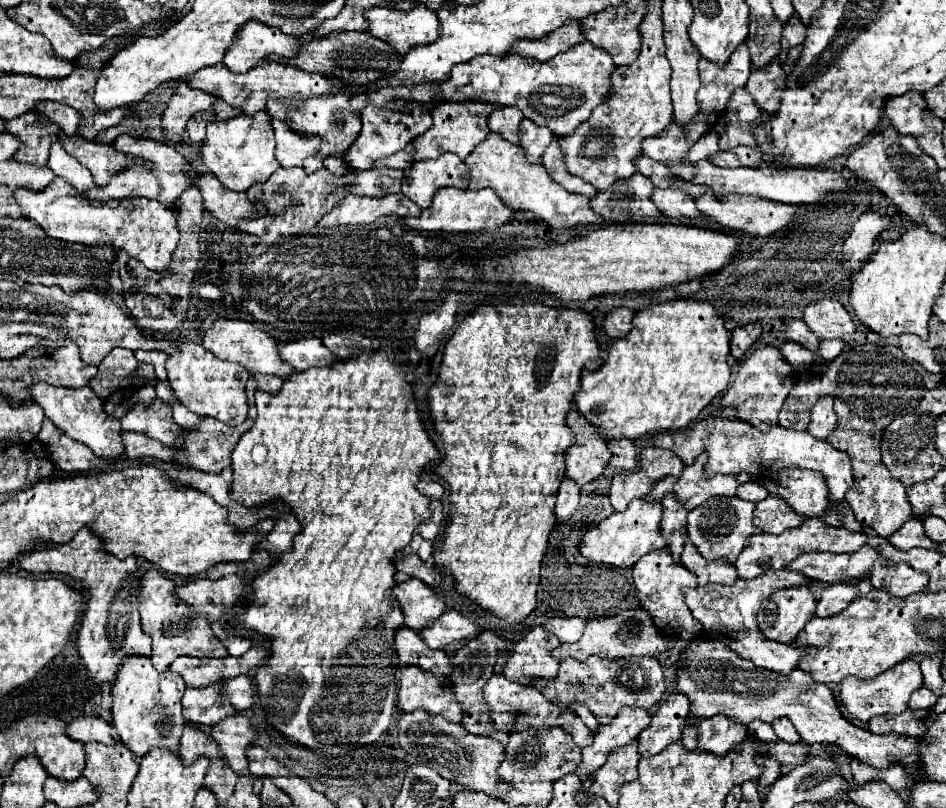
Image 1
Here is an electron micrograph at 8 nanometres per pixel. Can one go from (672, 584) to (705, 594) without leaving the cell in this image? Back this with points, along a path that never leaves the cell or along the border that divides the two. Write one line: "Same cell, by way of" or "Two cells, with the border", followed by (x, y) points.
Two cells, with the border (698, 586), (683, 588), (683, 592), (686, 605), (690, 608), (692, 615), (703, 626), (703, 634)

